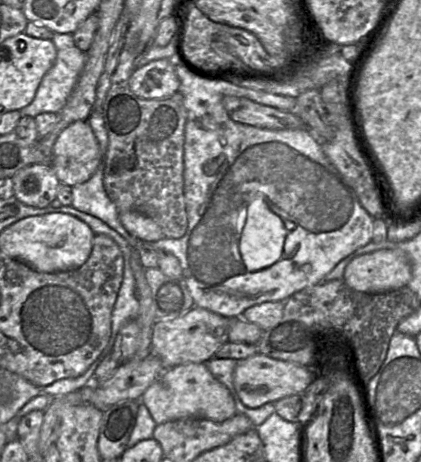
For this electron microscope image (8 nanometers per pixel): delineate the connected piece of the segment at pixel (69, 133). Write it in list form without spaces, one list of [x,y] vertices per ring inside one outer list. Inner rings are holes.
[[[87,120],[71,123],[57,137],[51,166],[61,183],[73,187],[89,180],[101,161],[97,138]]]

